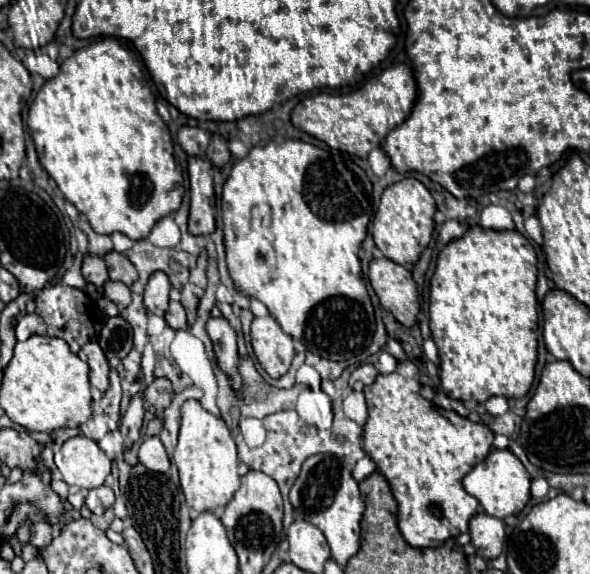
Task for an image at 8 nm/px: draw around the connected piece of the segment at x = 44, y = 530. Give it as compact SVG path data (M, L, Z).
M39 522L39 524L33 524L33 528L31 528L31 544L35 546L35 548L43 548L43 546L47 546L49 542L51 542L51 538L53 538L53 528L51 528L51 524L47 524L47 522Z

